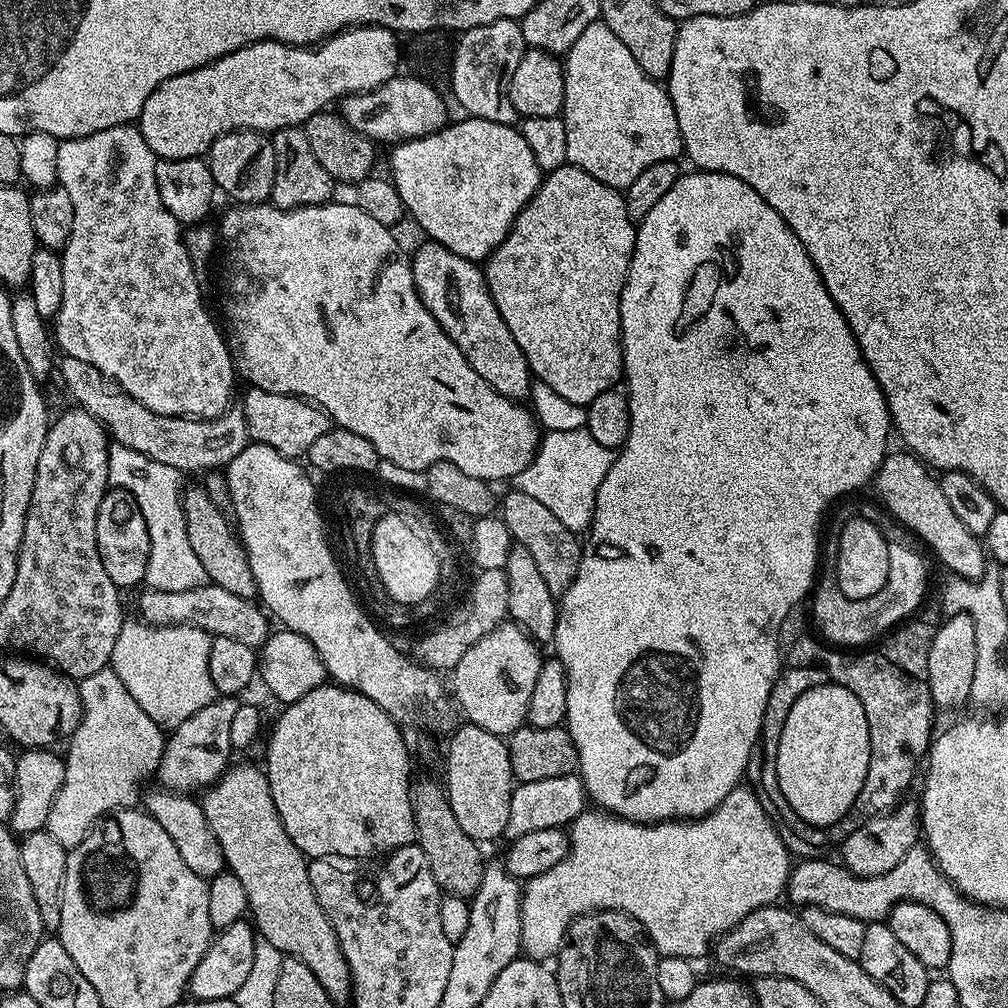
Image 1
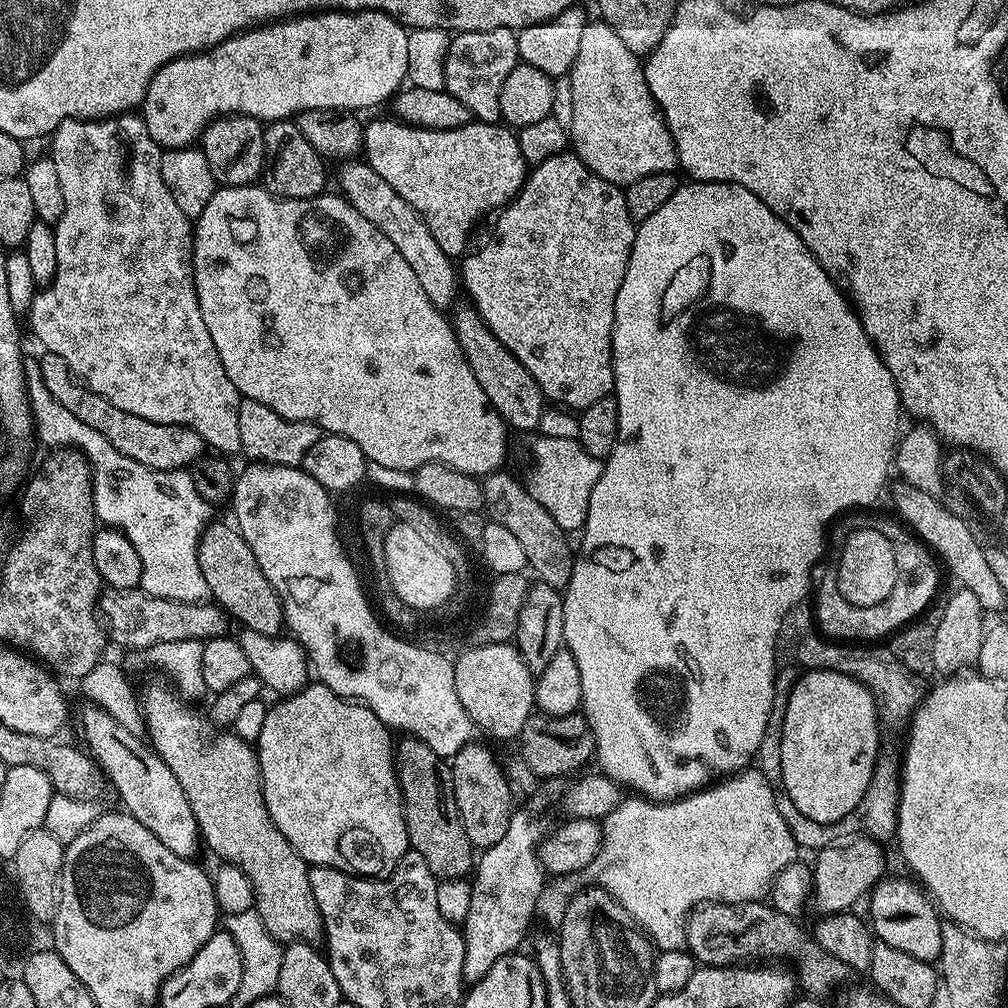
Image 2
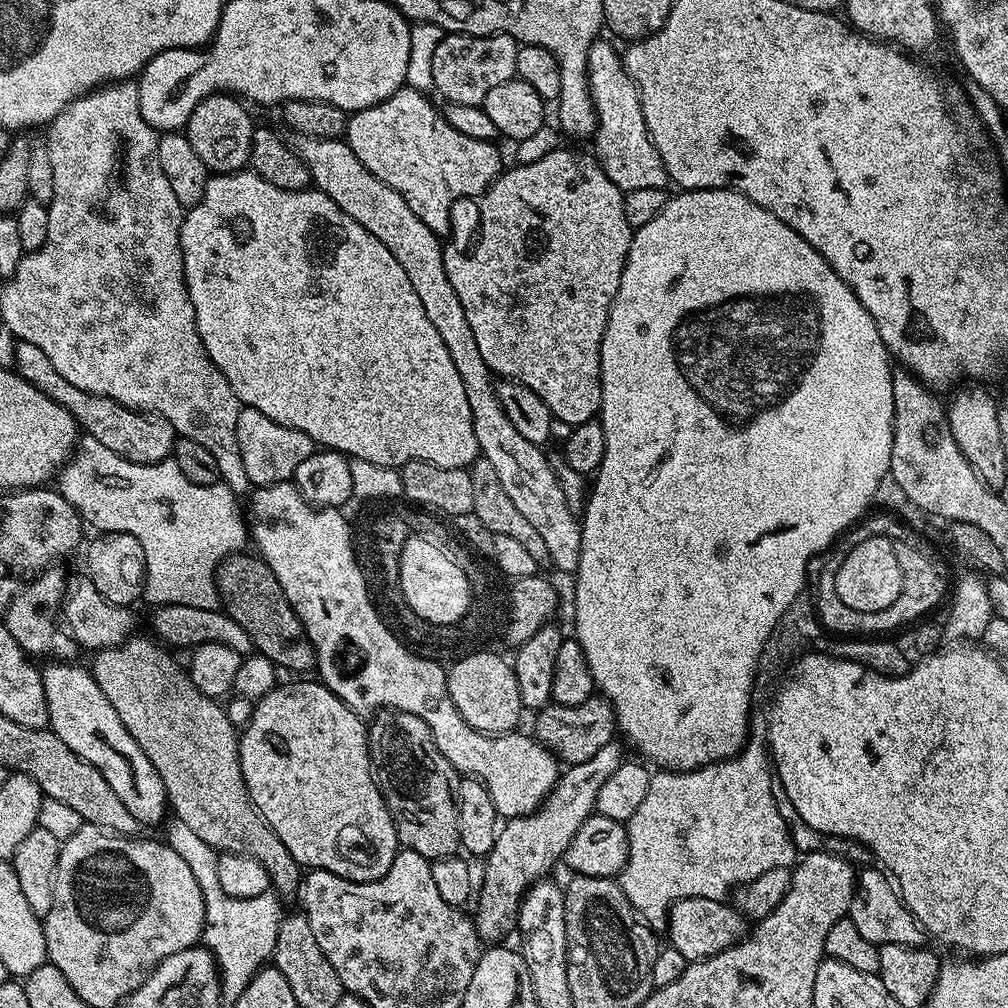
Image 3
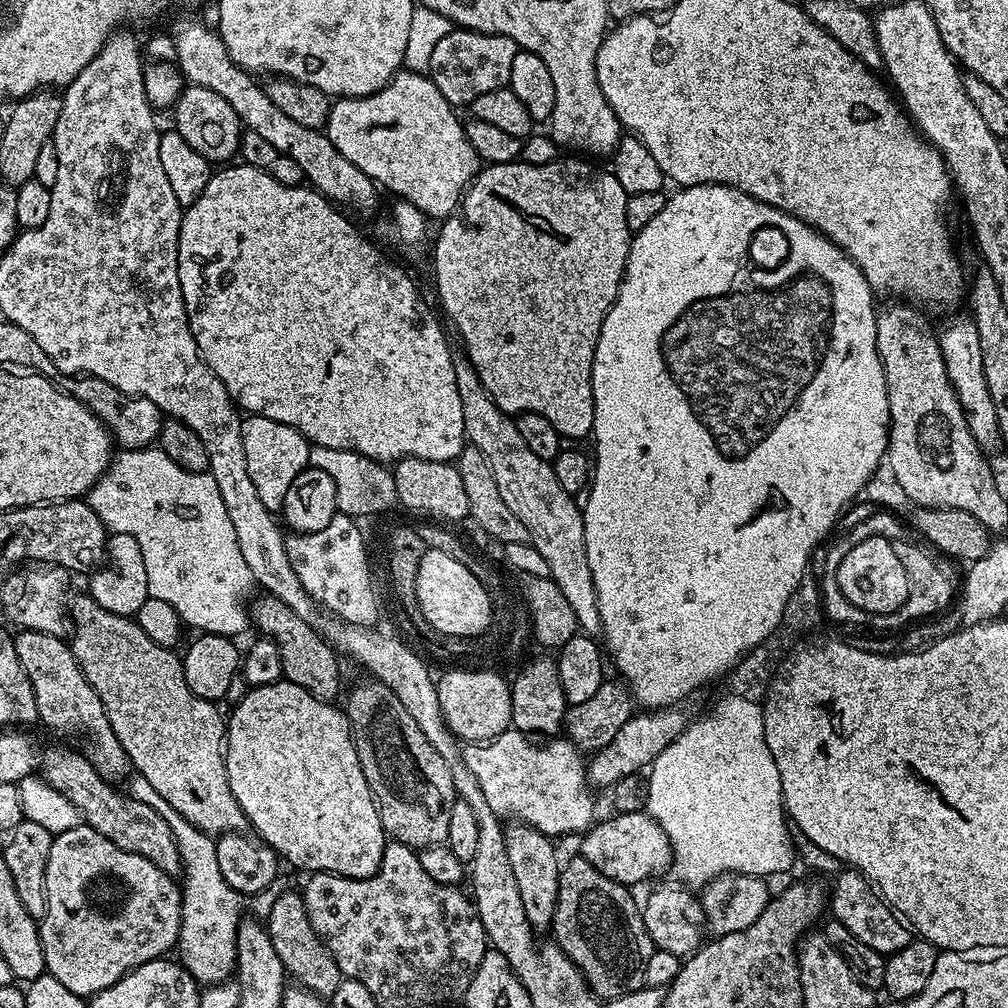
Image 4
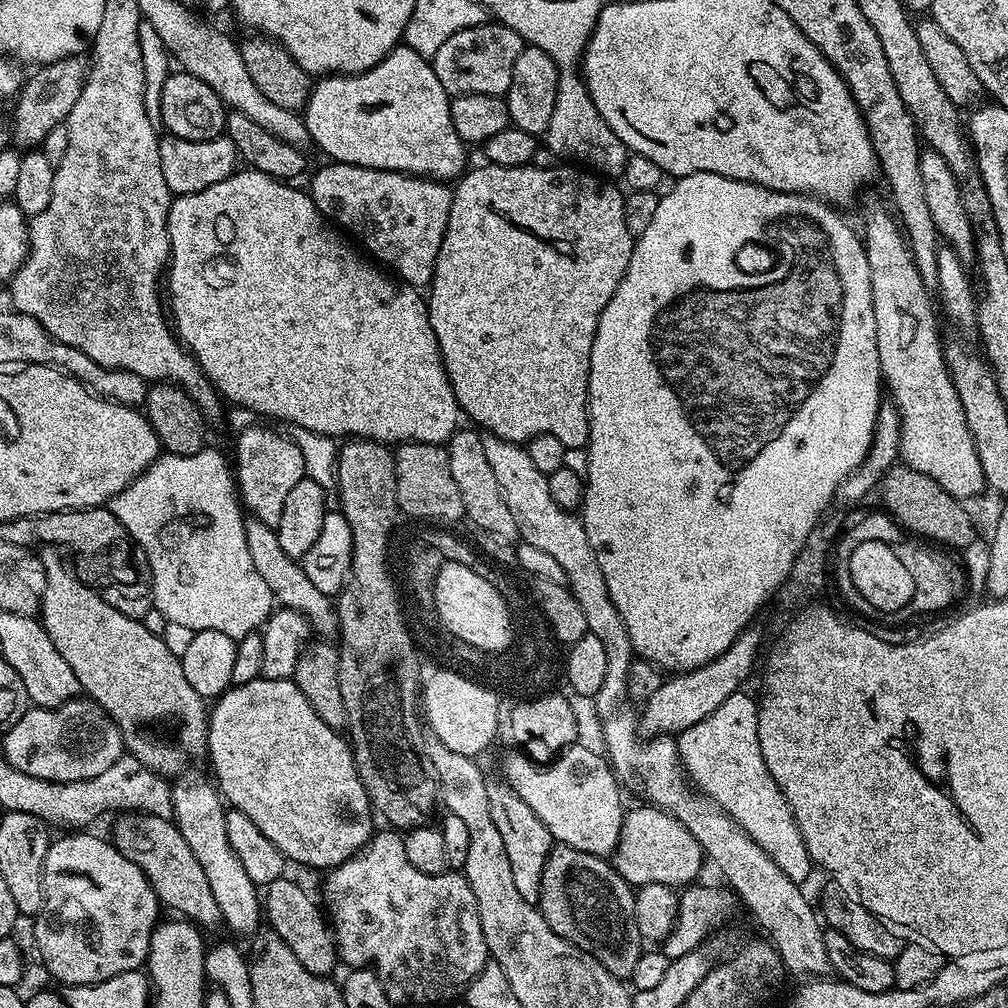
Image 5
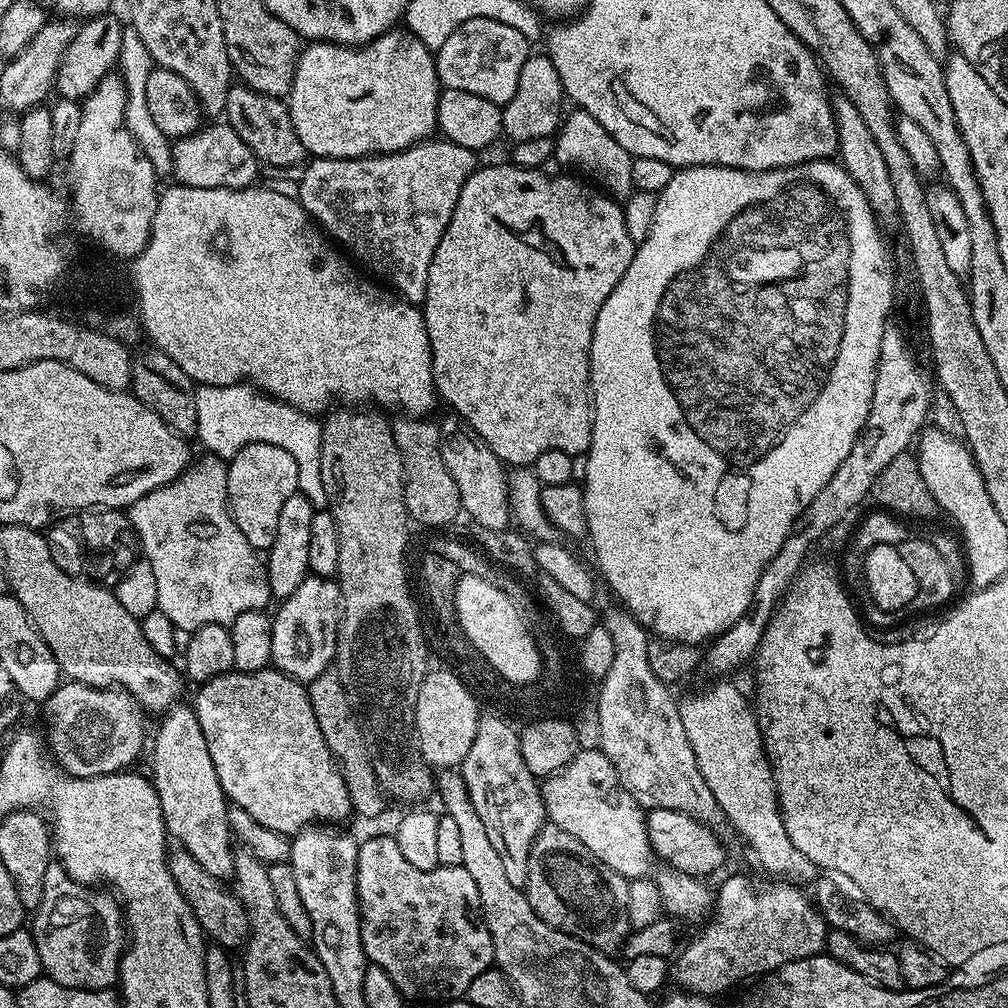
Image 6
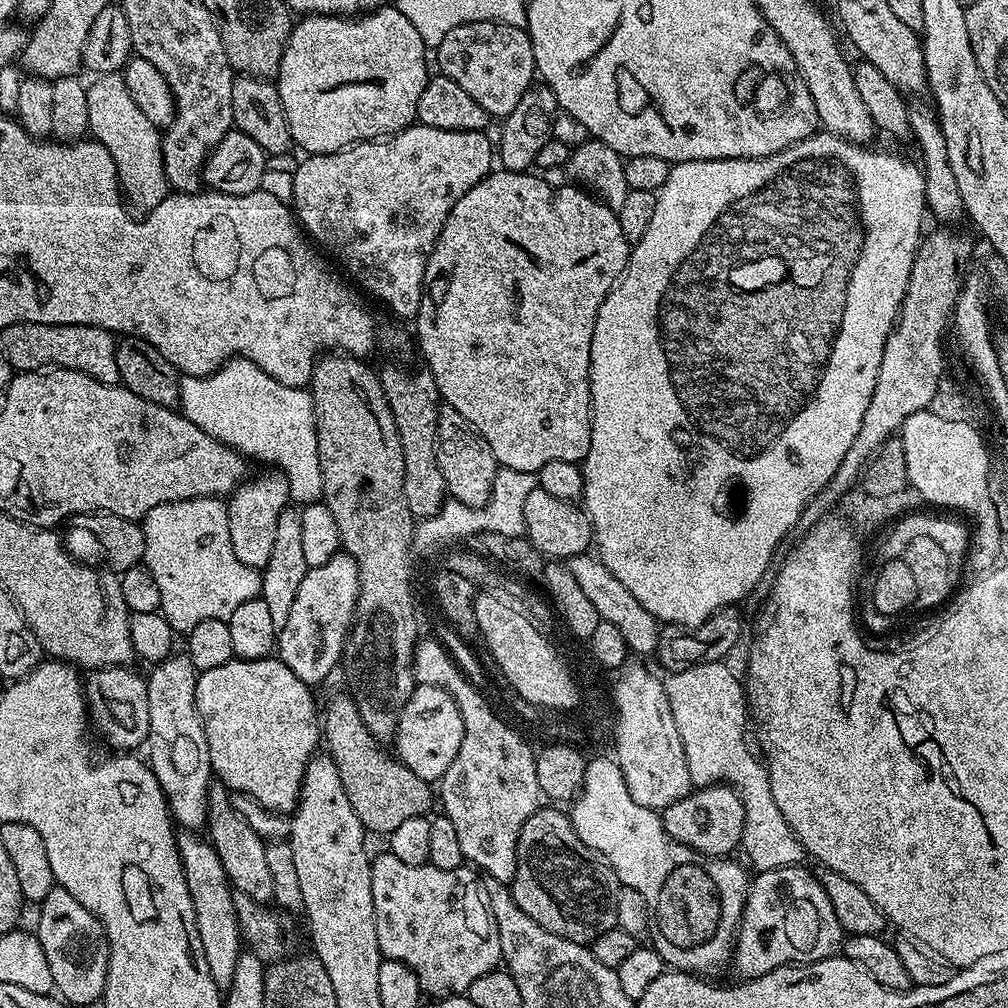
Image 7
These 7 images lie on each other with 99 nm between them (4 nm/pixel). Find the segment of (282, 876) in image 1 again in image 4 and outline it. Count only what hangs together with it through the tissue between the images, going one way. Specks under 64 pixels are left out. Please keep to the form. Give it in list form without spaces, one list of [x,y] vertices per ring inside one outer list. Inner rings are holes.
[[[87,594],[71,597],[70,624],[72,628],[76,627],[76,633],[70,636],[74,658],[86,682],[94,686],[106,718],[118,742],[122,742],[122,750],[126,750],[129,765],[135,771],[137,768],[142,779],[150,782],[150,786],[154,786],[154,790],[158,790],[158,794],[162,794],[162,798],[166,798],[166,802],[170,802],[170,806],[174,806],[174,810],[178,810],[178,814],[198,830],[209,834],[244,832],[249,822],[230,790],[226,774],[225,717],[220,717],[216,709],[219,707],[213,701],[198,698],[198,694],[186,686],[181,657],[171,647],[164,647],[148,638],[135,619],[102,610],[102,606]]]

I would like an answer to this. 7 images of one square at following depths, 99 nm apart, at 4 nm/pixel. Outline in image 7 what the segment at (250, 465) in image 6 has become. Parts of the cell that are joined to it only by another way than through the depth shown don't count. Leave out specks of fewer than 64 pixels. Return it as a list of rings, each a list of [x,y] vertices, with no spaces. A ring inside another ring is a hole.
[[[283,471],[264,472],[261,476],[245,479],[236,491],[227,497],[230,546],[238,554],[238,562],[262,570],[270,562],[270,549],[274,547],[274,530],[278,530],[278,518],[289,507],[290,489],[288,477]]]

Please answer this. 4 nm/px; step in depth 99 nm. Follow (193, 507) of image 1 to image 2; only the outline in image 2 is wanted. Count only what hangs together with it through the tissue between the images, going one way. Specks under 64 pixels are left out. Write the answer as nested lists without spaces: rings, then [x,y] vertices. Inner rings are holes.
[[[209,523],[198,546],[198,566],[202,570],[202,578],[206,578],[208,595],[219,604],[233,621],[259,635],[279,637],[285,631],[284,611],[280,605],[278,594],[270,582],[266,582],[266,574],[262,574],[262,566],[258,566],[258,558],[254,558],[254,550],[240,537],[239,531],[231,523]]]

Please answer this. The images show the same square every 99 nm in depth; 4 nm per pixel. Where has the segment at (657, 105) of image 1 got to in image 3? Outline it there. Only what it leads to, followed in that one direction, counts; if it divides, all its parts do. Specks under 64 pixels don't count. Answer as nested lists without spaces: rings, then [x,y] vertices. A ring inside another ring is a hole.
[[[597,38],[590,46],[588,51],[588,86],[592,101],[596,107],[596,135],[594,143],[594,155],[600,161],[600,168],[618,186],[623,193],[630,190],[642,190],[645,186],[654,186],[655,188],[668,188],[670,181],[668,171],[646,130],[646,118],[642,114],[642,102],[636,89],[636,84],[630,78],[630,74],[624,68],[624,62],[621,53],[616,52],[616,48],[611,44],[611,39]]]

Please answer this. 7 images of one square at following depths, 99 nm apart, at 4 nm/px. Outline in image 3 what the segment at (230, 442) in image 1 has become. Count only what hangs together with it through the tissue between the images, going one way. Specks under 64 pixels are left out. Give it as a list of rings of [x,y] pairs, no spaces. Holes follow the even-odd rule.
[[[25,340],[17,343],[14,349],[15,358],[14,368],[20,373],[20,377],[68,411],[76,419],[77,425],[87,435],[98,438],[98,442],[102,442],[106,450],[114,450],[114,454],[118,454],[123,460],[139,464],[160,463],[171,457],[178,433],[166,418],[147,412],[137,412],[135,408],[127,408],[105,396],[78,390],[78,386],[66,382],[66,378],[62,378],[62,374],[58,374],[58,370],[50,366],[50,358],[46,358],[46,354],[38,350],[38,346],[30,346],[30,342]]]

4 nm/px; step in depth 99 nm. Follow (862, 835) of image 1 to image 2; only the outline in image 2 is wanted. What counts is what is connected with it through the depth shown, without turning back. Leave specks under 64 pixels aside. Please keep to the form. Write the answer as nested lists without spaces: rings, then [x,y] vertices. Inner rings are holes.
[[[856,838],[851,842],[833,844],[815,853],[816,864],[812,868],[811,903],[816,903],[817,913],[846,912],[855,909],[856,903],[885,875],[884,852],[879,843],[871,838]]]

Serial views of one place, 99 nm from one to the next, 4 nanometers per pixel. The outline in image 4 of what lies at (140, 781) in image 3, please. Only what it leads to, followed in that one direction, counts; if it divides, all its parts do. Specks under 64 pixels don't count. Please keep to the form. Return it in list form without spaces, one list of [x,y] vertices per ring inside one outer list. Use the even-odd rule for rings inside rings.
[[[20,630],[15,633],[14,641],[18,662],[22,662],[22,670],[26,670],[26,678],[30,678],[34,690],[34,702],[38,706],[39,723],[53,728],[56,732],[65,732],[72,736],[77,732],[84,739],[83,751],[94,770],[109,782],[117,782],[130,772],[128,755],[122,750],[122,742],[114,734],[110,722],[104,713],[102,702],[86,682],[78,662],[74,658],[67,639],[41,632]]]

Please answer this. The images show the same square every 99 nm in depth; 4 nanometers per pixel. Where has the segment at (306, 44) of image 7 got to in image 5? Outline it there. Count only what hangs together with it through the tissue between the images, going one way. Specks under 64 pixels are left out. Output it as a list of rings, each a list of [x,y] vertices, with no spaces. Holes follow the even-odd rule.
[[[394,50],[387,60],[378,62],[363,74],[329,74],[323,77],[322,82],[313,83],[308,105],[302,115],[309,141],[317,144],[328,155],[329,161],[452,182],[465,171],[466,145],[452,131],[451,105],[444,87],[436,83],[436,72],[427,59],[416,52]]]

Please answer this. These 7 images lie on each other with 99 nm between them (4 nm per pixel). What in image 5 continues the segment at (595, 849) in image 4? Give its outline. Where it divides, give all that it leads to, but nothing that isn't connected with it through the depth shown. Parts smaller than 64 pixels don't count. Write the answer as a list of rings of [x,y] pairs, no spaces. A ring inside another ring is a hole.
[[[643,806],[627,813],[620,831],[620,841],[616,843],[614,867],[618,875],[628,884],[670,884],[687,886],[697,879],[700,867],[706,864],[704,849],[686,830],[678,818],[661,808]]]

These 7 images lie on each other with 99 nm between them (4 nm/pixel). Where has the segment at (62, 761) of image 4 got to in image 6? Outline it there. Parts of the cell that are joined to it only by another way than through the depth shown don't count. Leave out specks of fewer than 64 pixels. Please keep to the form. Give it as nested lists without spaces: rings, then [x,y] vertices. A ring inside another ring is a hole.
[[[172,850],[168,853],[168,869],[178,886],[178,890],[184,896],[184,901],[190,906],[194,918],[199,922],[201,930],[209,941],[215,942],[225,950],[243,949],[248,943],[248,911],[242,906],[235,891],[216,880],[194,858],[190,853],[183,850]]]

